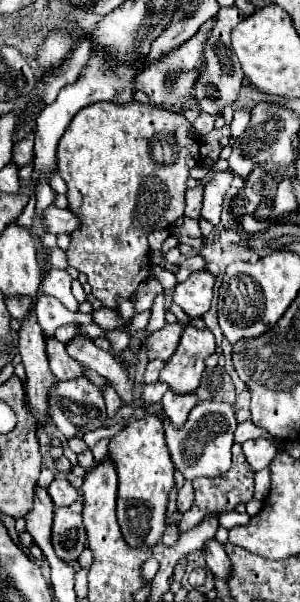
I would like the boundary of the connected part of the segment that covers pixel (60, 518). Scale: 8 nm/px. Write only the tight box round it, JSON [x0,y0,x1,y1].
[52,507,86,563]

